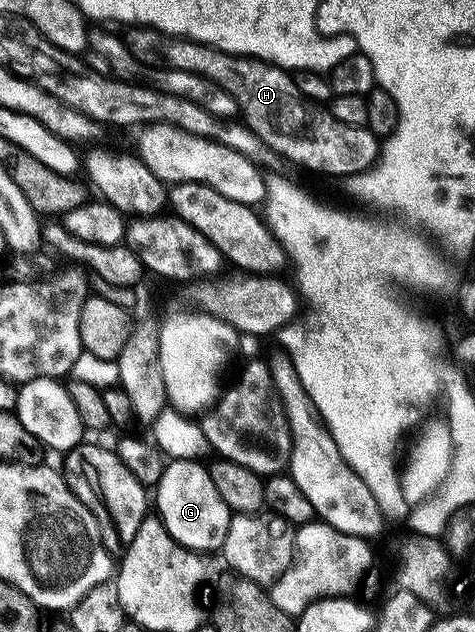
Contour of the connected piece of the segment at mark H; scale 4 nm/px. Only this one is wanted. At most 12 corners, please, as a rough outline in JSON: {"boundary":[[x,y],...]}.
{"boundary":[[146,25],[141,66],[191,71],[235,99],[270,154],[338,179],[378,137],[307,99],[293,73]]}

